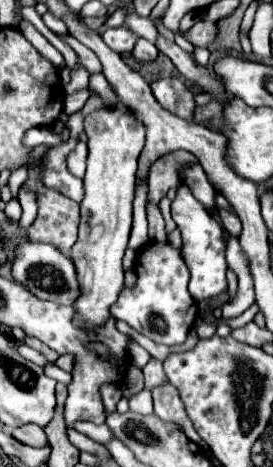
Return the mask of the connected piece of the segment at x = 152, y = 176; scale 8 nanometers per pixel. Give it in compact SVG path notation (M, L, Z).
M177 150L154 162L148 174L148 201L159 203L170 188L178 189L178 170L183 163L198 162L197 158L185 150Z

